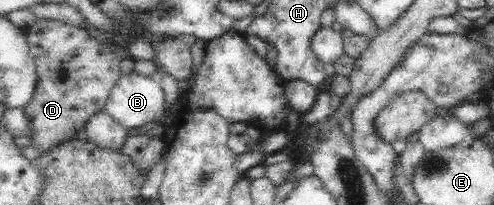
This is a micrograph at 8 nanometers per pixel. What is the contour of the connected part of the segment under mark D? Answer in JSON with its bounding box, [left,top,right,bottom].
[22,18,122,154]

